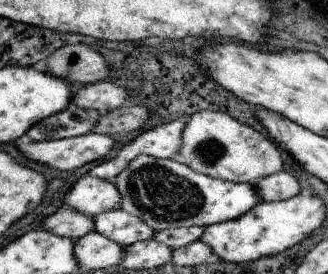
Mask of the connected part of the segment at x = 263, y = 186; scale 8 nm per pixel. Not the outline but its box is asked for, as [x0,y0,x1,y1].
[253,170,302,203]

